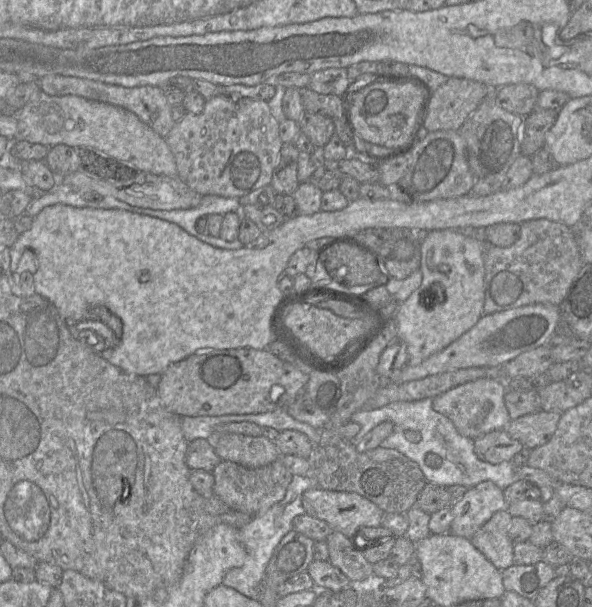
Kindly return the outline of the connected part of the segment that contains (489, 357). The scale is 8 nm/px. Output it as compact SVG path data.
M541 303L495 312L490 315L482 315L478 322L471 329L462 334L457 340L453 341L447 347L431 355L416 366L405 365L390 381L385 382L408 382L420 380L431 375L437 375L448 371L471 367L500 369L501 366L513 360L521 353L545 345L549 338L555 334L558 318L558 306Z

